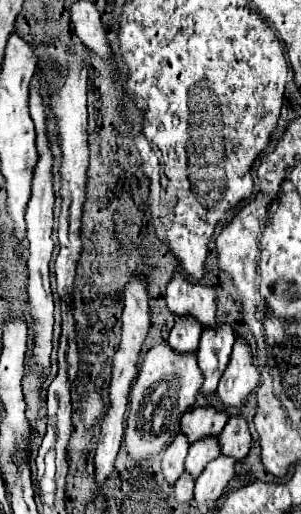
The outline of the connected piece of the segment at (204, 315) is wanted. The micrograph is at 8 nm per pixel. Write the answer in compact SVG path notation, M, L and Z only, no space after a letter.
M173 273L167 285L167 305L175 315L193 315L201 321L201 325L213 325L217 291L201 281L191 283L183 273Z

